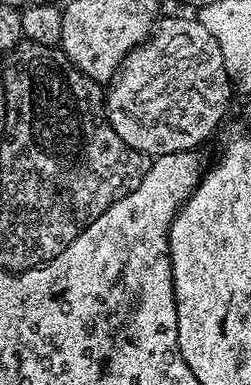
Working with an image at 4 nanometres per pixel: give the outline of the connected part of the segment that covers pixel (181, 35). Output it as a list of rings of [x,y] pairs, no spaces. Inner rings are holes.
[[[160,17],[151,37],[128,54],[106,87],[105,117],[129,148],[148,156],[176,154],[199,148],[222,124],[231,98],[233,87],[213,32],[194,17]]]

